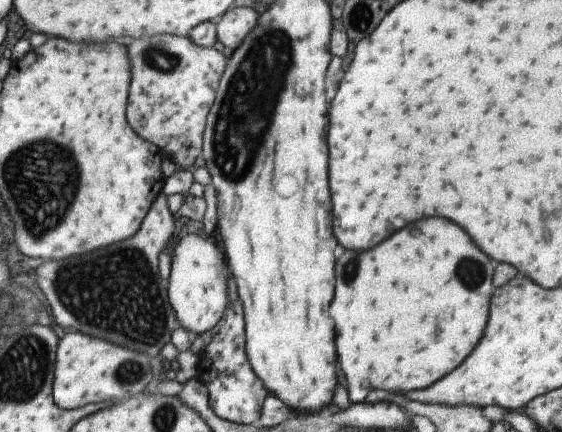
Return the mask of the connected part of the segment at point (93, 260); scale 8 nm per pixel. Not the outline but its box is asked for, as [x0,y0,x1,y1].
[35,192,176,359]

